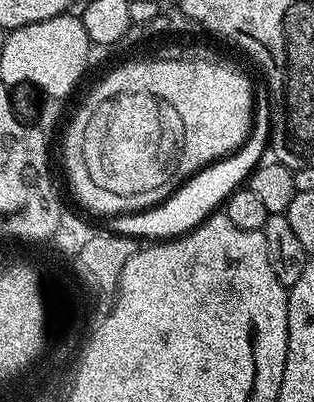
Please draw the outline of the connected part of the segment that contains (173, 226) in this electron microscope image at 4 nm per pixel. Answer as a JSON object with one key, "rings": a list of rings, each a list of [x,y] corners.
{"rings":[[[256,78],[258,88],[258,124],[256,124],[256,138],[248,144],[248,148],[240,154],[236,148],[212,158],[212,168],[198,174],[190,182],[186,182],[172,200],[166,200],[162,206],[146,210],[146,212],[132,212],[132,218],[124,214],[95,214],[93,219],[99,225],[111,228],[111,233],[131,238],[143,238],[142,236],[154,236],[150,238],[177,238],[183,232],[198,227],[207,216],[215,211],[214,208],[223,203],[226,197],[239,187],[249,177],[250,173],[258,167],[263,159],[262,151],[268,148],[268,137],[270,134],[270,93],[263,81]]]}

